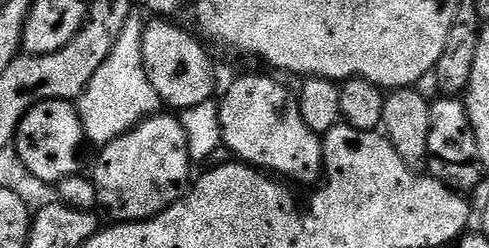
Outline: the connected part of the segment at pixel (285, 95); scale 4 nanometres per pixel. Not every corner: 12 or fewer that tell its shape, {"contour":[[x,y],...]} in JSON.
{"contour":[[274,77],[220,97],[222,143],[239,162],[313,186],[323,138]]}

